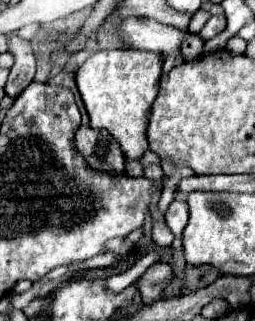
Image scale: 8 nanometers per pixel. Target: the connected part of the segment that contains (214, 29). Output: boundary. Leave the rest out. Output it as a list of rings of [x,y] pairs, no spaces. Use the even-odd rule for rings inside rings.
[[[210,16],[210,20],[204,24],[204,28],[200,30],[200,38],[202,42],[208,42],[210,38],[218,36],[222,30],[226,28],[226,18],[224,16]]]

